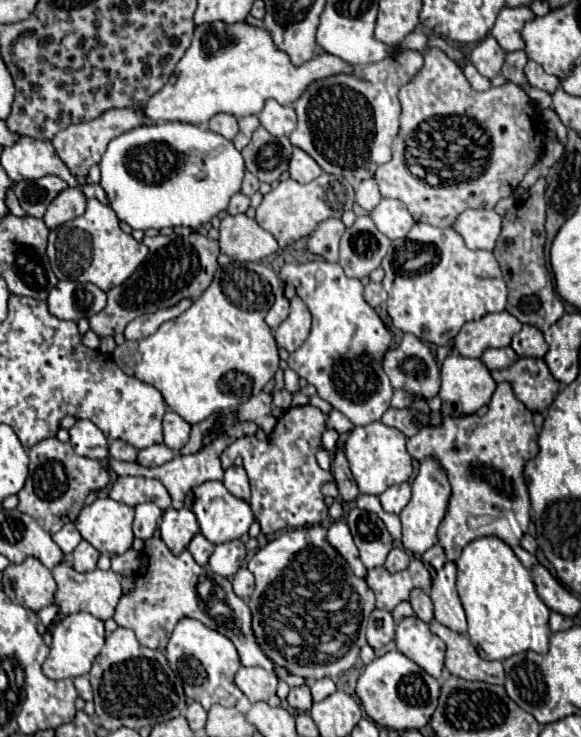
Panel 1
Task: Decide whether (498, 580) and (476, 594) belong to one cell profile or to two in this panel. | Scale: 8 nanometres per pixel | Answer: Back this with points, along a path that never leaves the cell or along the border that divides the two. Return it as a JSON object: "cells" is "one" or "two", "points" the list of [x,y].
{"cells":"one","points":[[473,586]]}

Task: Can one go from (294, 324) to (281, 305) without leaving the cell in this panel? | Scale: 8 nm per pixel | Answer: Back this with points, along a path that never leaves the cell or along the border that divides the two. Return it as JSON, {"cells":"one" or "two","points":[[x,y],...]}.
{"cells":"two","points":[[273,331],[276,331],[276,328],[289,316],[290,301]]}

